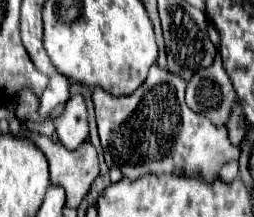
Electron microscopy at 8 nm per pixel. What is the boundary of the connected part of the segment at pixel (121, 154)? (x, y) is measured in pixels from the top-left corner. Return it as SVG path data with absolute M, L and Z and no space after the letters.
M158 64L150 68L144 84L130 96L112 96L94 88L92 100L106 164L120 168L130 180L146 172L182 174L196 170L204 180L214 180L224 162L238 160L238 146L228 140L226 128L214 126L204 114L190 110L184 102L184 90L186 82Z

